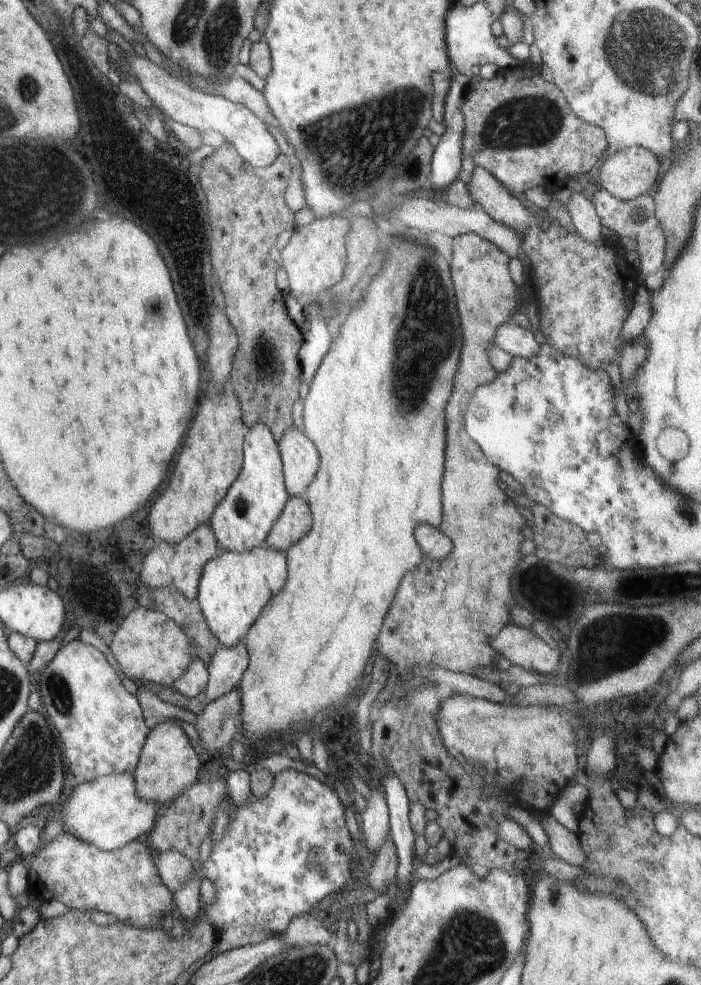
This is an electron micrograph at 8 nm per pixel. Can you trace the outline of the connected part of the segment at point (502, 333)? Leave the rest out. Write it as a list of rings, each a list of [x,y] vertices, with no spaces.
[[[508,324],[497,330],[495,344],[502,350],[509,352],[514,358],[534,358],[539,352],[541,344],[534,339],[534,333],[528,328]]]

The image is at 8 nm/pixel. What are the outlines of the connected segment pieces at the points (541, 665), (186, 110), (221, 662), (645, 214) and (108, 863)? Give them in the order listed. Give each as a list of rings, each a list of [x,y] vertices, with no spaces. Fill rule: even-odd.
[[[506,625],[495,637],[489,637],[489,645],[511,663],[543,675],[558,672],[560,652],[552,650],[534,631],[518,625]]]
[[[134,53],[129,58],[124,57],[142,90],[152,98],[152,102],[155,102],[166,117],[198,132],[206,129],[220,132],[226,142],[234,145],[237,153],[255,167],[267,167],[279,154],[278,144],[264,122],[245,105],[189,87],[184,81],[173,77],[164,67],[154,64],[147,56],[141,57]]]
[[[242,640],[234,648],[218,646],[207,666],[209,681],[204,692],[210,702],[239,688],[243,672],[249,666],[247,646]]]
[[[599,188],[592,189],[588,195],[592,195],[592,199],[596,214],[599,216],[602,226],[606,226],[608,230],[614,230],[616,234],[619,234],[620,238],[628,236],[632,240],[636,240],[636,251],[640,255],[641,267],[640,275],[638,277],[638,284],[646,286],[646,288],[652,292],[657,291],[662,286],[664,278],[666,278],[665,266],[665,232],[662,230],[660,223],[655,215],[655,200],[649,195],[639,196],[635,199],[625,201],[612,196],[606,189],[600,190]]]
[[[64,833],[57,839],[45,844],[39,853],[27,860],[28,890],[36,894],[36,900],[41,903],[59,900],[70,909],[78,911],[106,912],[116,916],[119,923],[131,923],[141,929],[160,927],[162,920],[169,914],[176,915],[174,896],[162,882],[154,860],[154,854],[144,844],[134,841],[117,851],[106,852],[94,845],[79,841],[77,837]]]

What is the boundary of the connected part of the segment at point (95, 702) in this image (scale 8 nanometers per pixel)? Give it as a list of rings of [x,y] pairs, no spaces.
[[[78,639],[74,640],[59,650],[38,673],[36,689],[41,696],[43,710],[62,740],[62,756],[66,757],[66,768],[69,768],[74,776],[80,776],[89,783],[98,777],[133,774],[140,762],[141,752],[149,736],[149,728],[138,699],[122,686],[118,674],[100,650],[96,650],[92,645],[83,644]]]

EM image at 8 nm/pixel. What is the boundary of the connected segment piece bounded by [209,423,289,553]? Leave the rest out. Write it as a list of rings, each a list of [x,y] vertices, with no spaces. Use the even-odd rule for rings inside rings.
[[[253,424],[243,440],[243,466],[238,480],[232,483],[209,520],[215,539],[227,551],[237,553],[259,547],[268,538],[288,501],[278,442],[267,426]]]

